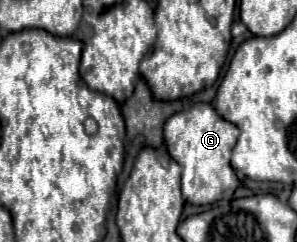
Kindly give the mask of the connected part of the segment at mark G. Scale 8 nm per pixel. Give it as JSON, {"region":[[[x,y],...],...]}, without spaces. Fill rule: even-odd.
{"region":[[[196,103],[186,111],[172,115],[164,123],[164,143],[170,157],[182,167],[182,197],[190,205],[210,205],[220,199],[232,197],[238,187],[234,169],[230,169],[230,153],[238,129],[218,117],[210,103]]]}

